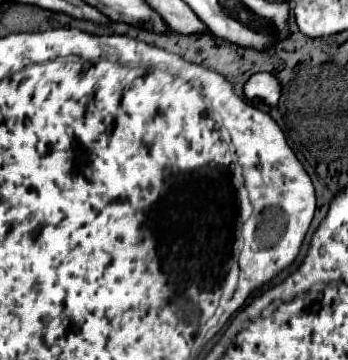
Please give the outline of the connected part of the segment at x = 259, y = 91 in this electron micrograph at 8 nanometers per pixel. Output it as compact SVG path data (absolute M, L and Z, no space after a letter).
M256 73L244 85L244 95L252 101L264 101L268 105L276 105L280 99L280 81L272 73Z

